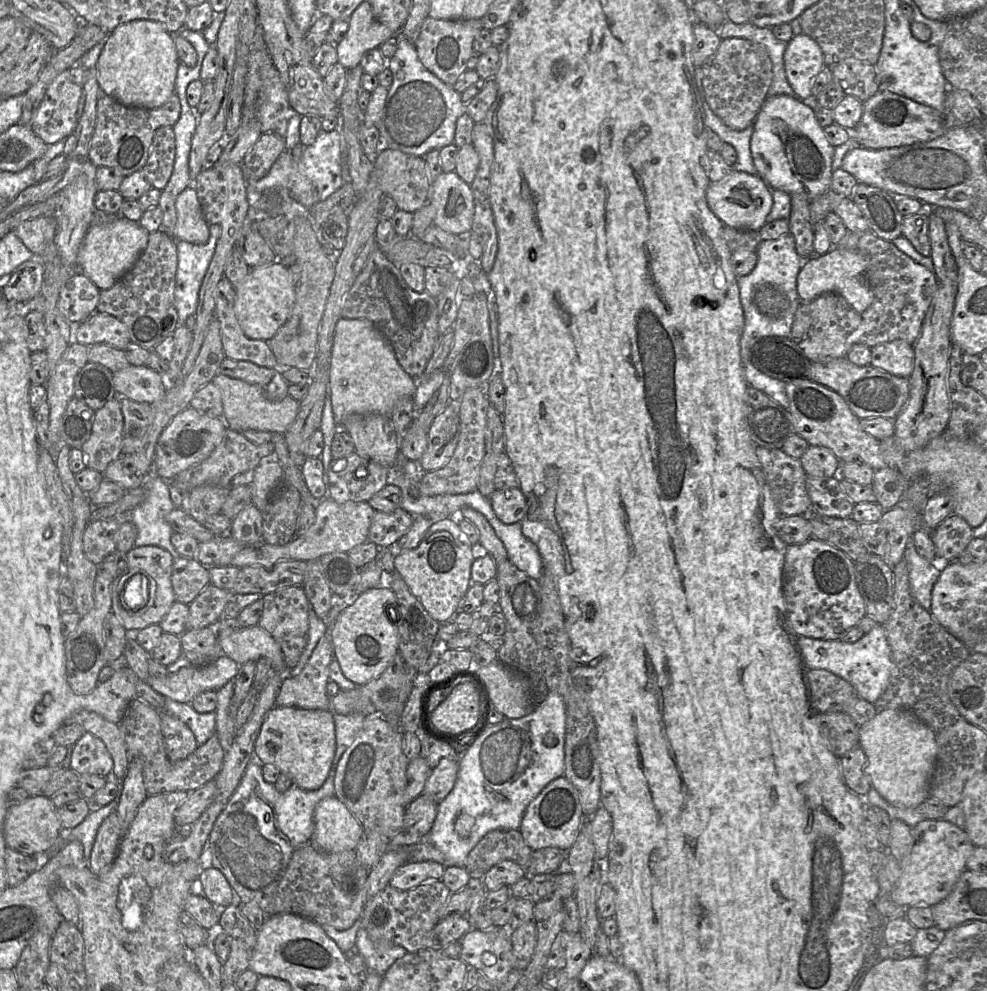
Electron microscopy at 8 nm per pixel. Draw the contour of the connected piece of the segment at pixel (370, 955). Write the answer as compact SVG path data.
M364 926L357 932L356 945L359 954L367 962L368 971L375 971L380 975L384 975L396 960L408 953L405 948L390 941L373 942Z

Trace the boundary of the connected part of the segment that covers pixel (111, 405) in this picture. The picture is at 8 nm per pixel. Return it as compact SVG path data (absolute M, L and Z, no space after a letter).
M119 396L95 411L90 437L81 447L87 467L103 473L121 455L123 426Z

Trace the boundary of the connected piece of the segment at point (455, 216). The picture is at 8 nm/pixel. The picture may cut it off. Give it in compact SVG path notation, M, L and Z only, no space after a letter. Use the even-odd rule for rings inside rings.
M455 171L442 172L433 181L429 202L435 209L434 225L452 234L473 233L473 193Z

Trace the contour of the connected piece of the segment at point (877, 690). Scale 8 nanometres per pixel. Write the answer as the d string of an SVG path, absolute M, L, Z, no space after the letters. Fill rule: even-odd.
M878 624L853 643L842 640L823 640L807 636L796 637L805 669L825 669L849 682L857 695L874 703L889 684L892 673L891 649L885 629Z

